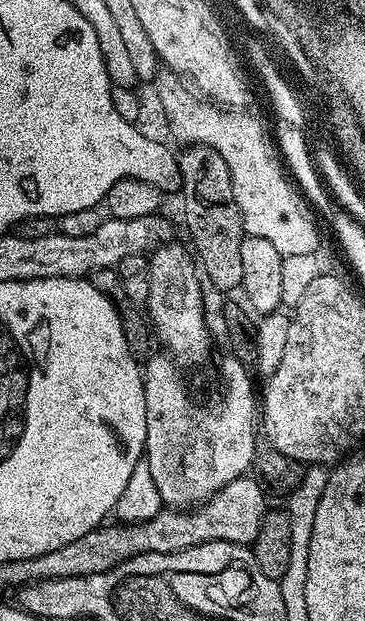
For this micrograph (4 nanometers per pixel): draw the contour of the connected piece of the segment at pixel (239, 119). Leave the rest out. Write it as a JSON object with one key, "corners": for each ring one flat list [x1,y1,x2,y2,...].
{"corners":[[172,69,158,70,155,86,157,99,165,110,165,119,174,137,182,139,185,145,215,149,215,153,227,161,245,234,263,237,263,241,279,249,282,257,317,255,322,246,321,235,317,232,318,220,293,182,270,128,265,128,253,115,226,113,218,104,186,86,181,76]]}

